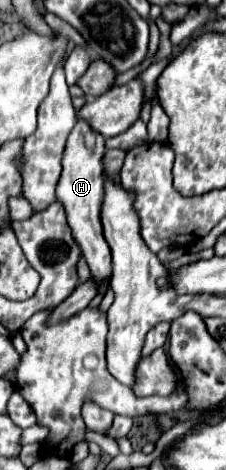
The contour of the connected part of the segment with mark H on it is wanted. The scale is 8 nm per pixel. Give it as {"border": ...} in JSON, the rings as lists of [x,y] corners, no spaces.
{"border":[[[78,121],[72,133],[68,135],[68,143],[62,157],[62,177],[56,187],[56,199],[66,209],[66,219],[72,229],[72,237],[80,245],[96,281],[104,281],[112,273],[110,249],[108,243],[104,241],[104,231],[100,225],[100,209],[104,203],[104,175],[102,175],[104,153],[106,153],[104,139],[98,133],[94,133],[88,123]]]}

